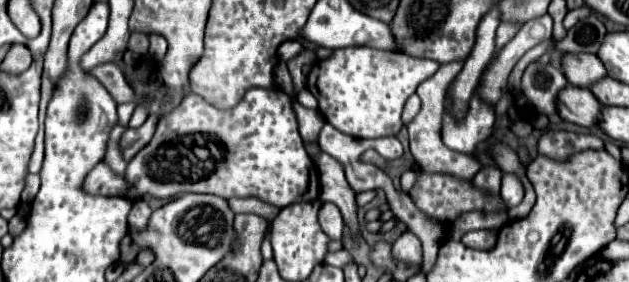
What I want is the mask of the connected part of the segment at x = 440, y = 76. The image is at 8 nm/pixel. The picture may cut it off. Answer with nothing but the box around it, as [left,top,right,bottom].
[407,61,481,179]

